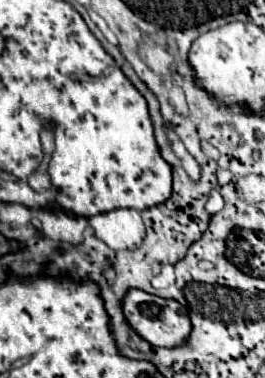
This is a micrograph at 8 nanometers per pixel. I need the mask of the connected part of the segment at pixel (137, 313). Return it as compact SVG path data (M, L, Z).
M131 289L125 295L123 313L125 313L125 319L129 321L129 325L145 341L149 341L155 347L179 347L181 343L185 343L185 339L189 337L189 331L191 331L189 313L181 303L177 303L175 299L163 299L163 297L145 293L141 289Z

